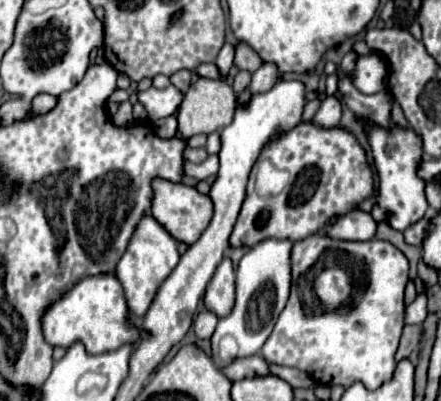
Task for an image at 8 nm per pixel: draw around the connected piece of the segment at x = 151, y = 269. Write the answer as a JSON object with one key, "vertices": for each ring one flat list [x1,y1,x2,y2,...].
{"vertices":[[147,214,139,222,139,226,137,226,137,230,135,230,125,254,121,256,117,270,115,270,119,282,123,284,127,306,135,316,139,316,139,318,145,316,145,310,149,310,149,306,153,302,153,294,157,294,161,282,165,282,165,278,173,272,177,262,179,262,177,242,153,216]]}

